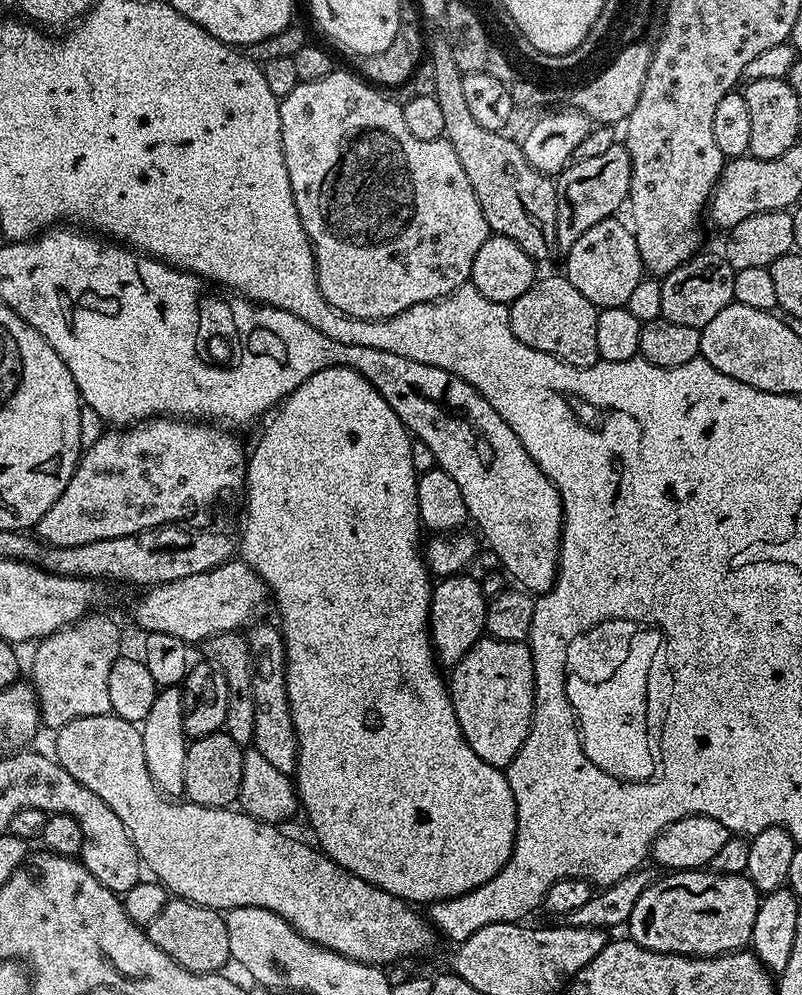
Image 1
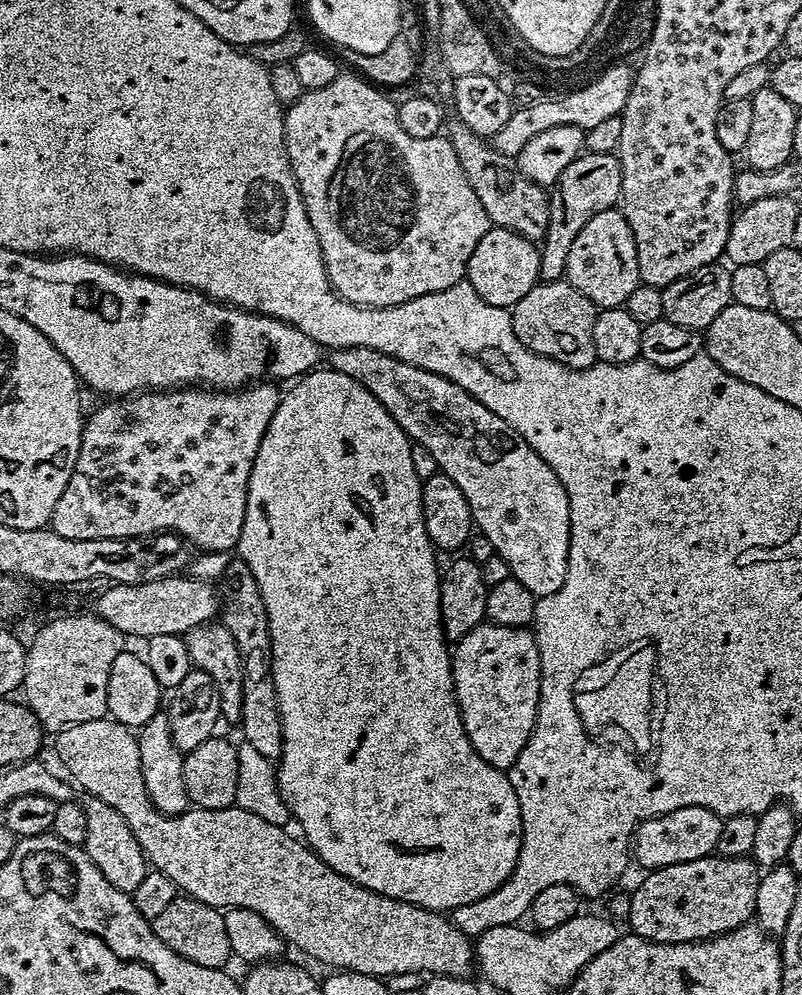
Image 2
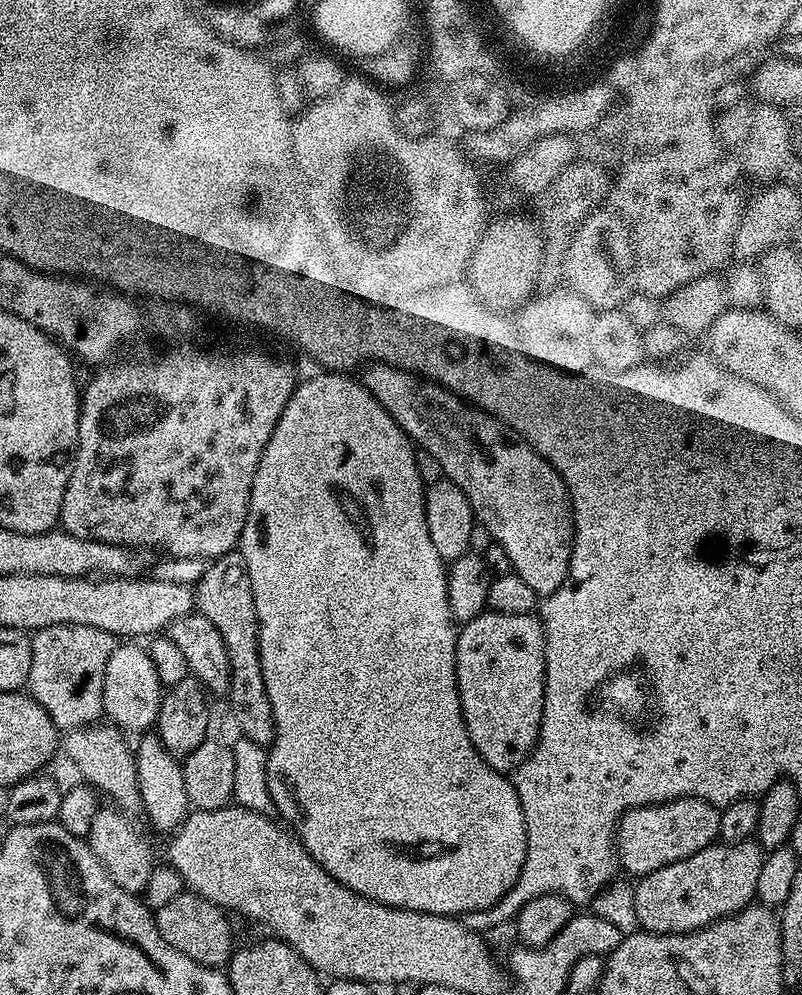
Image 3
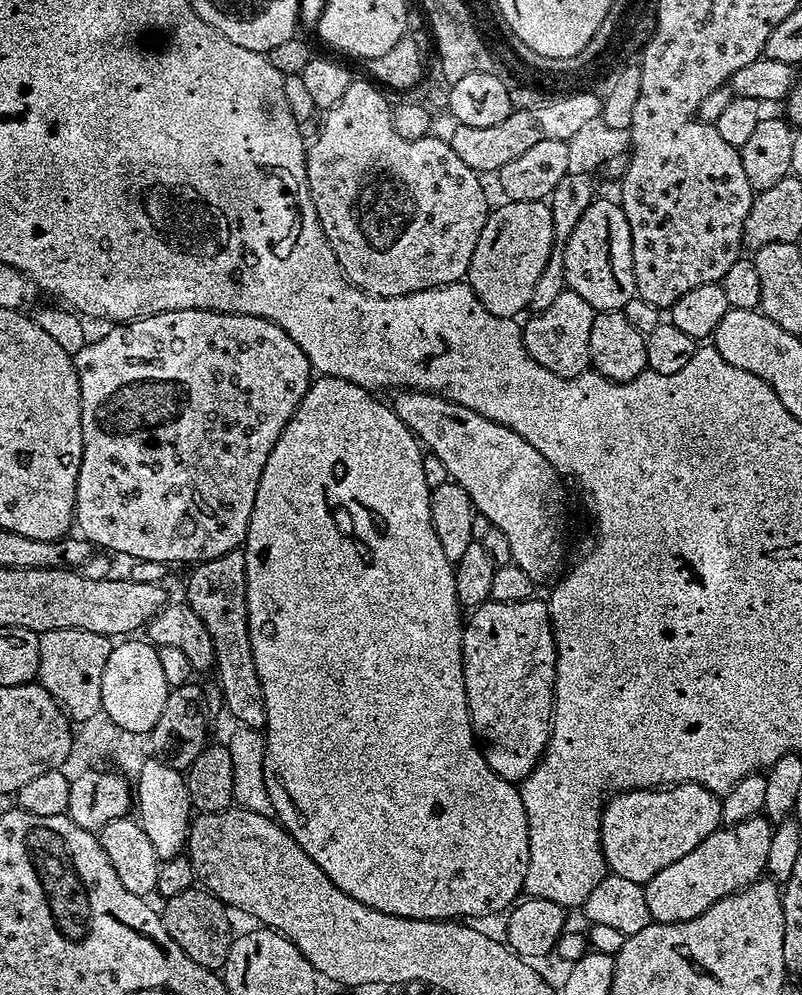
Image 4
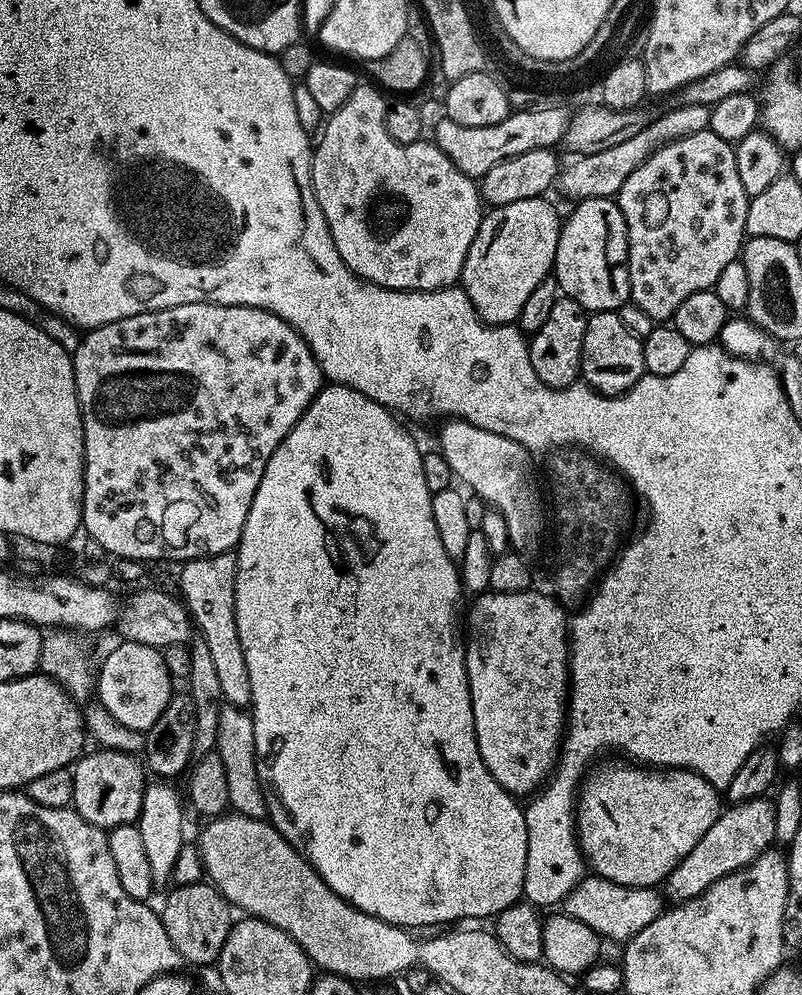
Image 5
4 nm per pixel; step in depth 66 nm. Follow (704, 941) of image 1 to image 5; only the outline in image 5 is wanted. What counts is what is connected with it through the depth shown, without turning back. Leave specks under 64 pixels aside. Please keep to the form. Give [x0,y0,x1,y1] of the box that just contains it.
[662,799,776,902]

